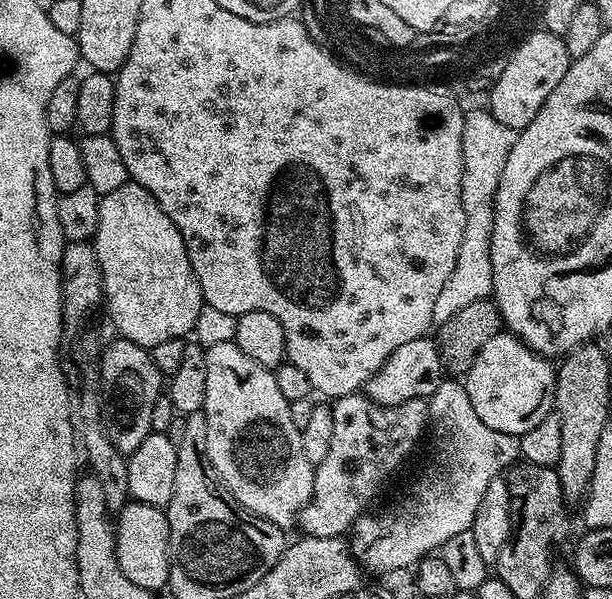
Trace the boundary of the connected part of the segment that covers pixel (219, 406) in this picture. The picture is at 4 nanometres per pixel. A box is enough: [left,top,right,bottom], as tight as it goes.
[203,342,316,528]

